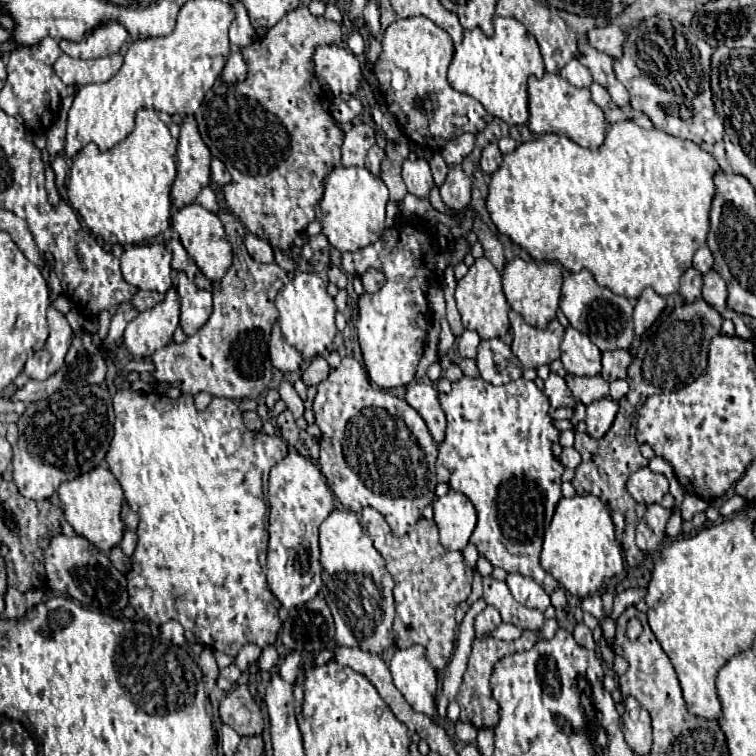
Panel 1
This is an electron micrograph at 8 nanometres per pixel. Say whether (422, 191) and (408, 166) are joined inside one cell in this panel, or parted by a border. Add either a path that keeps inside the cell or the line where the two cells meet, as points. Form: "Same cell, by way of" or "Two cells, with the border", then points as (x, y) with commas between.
Same cell, by way of (415, 179)

